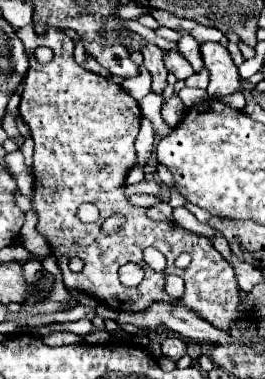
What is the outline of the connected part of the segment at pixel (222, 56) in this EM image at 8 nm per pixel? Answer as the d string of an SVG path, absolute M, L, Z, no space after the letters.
M205 42L201 44L201 56L205 68L209 70L209 96L223 98L233 92L241 92L241 76L233 58L225 46L219 42Z

